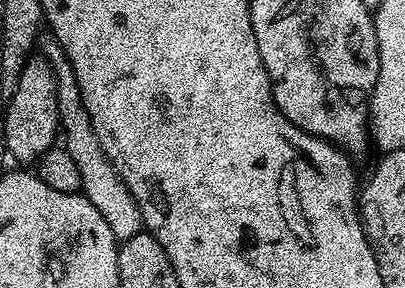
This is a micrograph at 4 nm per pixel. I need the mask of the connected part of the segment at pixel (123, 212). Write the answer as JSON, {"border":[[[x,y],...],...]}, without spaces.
{"border":[[[43,30],[38,34],[36,48],[41,57],[46,58],[52,64],[57,78],[57,108],[59,125],[62,133],[62,145],[69,156],[75,161],[76,168],[81,174],[82,192],[96,210],[104,216],[113,236],[119,242],[131,239],[132,236],[143,231],[143,216],[132,196],[124,184],[115,166],[108,160],[107,153],[96,137],[92,120],[84,106],[80,96],[79,85],[76,84],[76,76],[72,70],[71,62],[67,58],[62,46],[60,46],[55,34],[49,30]]]}

